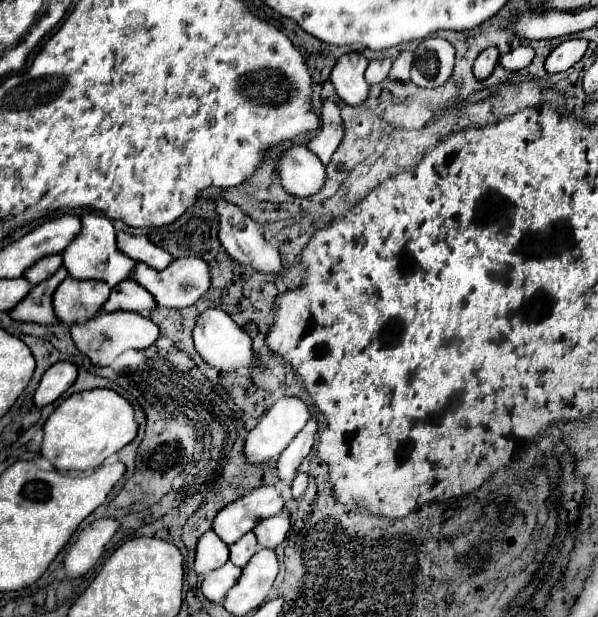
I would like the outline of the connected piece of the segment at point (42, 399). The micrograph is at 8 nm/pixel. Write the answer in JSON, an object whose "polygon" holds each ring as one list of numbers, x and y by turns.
{"polygon":[[57,362,51,368,47,368,33,396,35,406,43,408,55,402,75,382,75,378,77,378,77,366,73,362]]}

